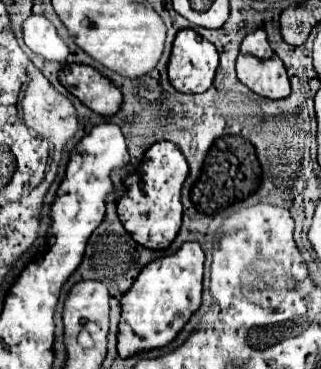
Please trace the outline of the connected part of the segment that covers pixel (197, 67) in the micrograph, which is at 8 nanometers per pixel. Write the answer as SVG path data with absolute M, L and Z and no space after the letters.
M181 30L173 42L173 52L167 64L167 76L175 90L185 94L205 92L219 66L215 46L195 30Z

